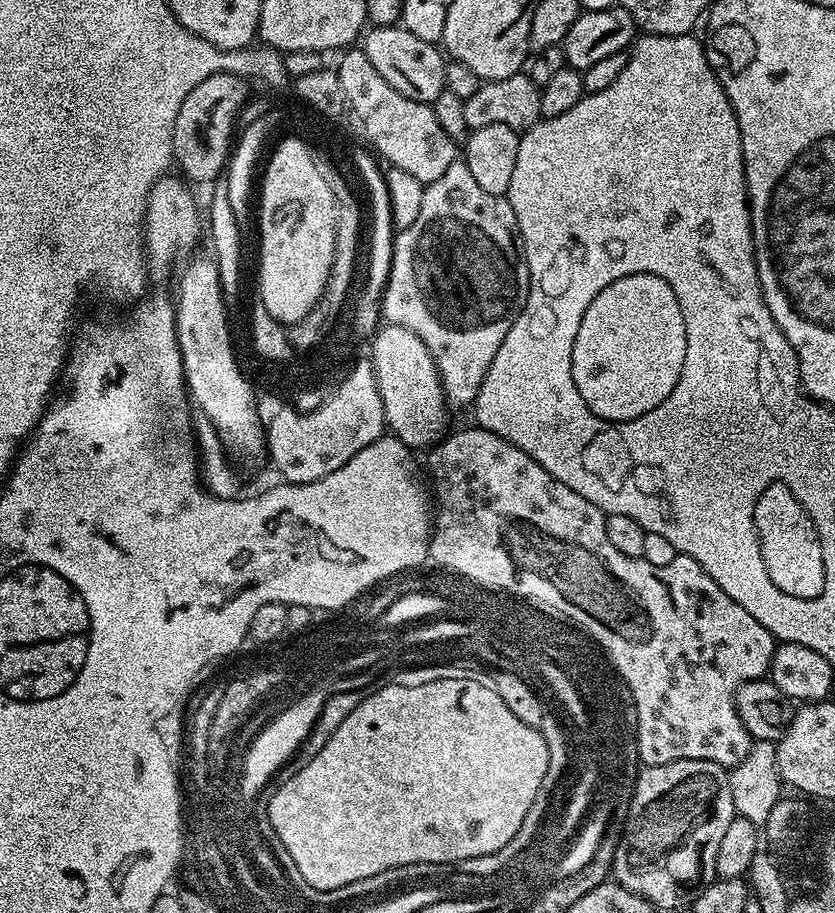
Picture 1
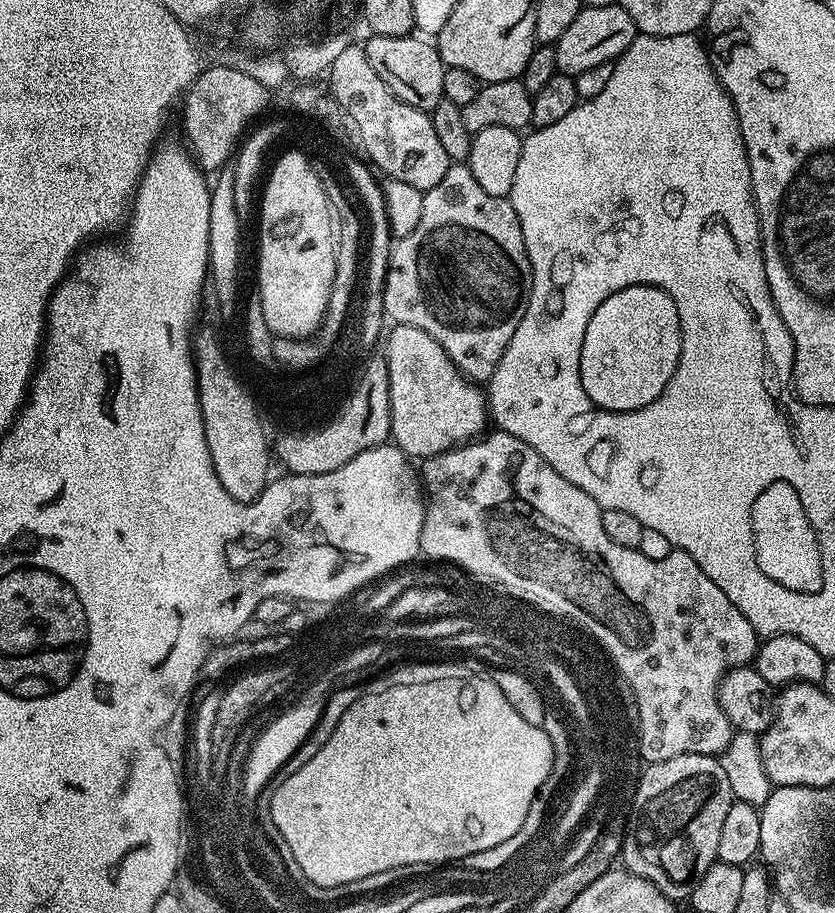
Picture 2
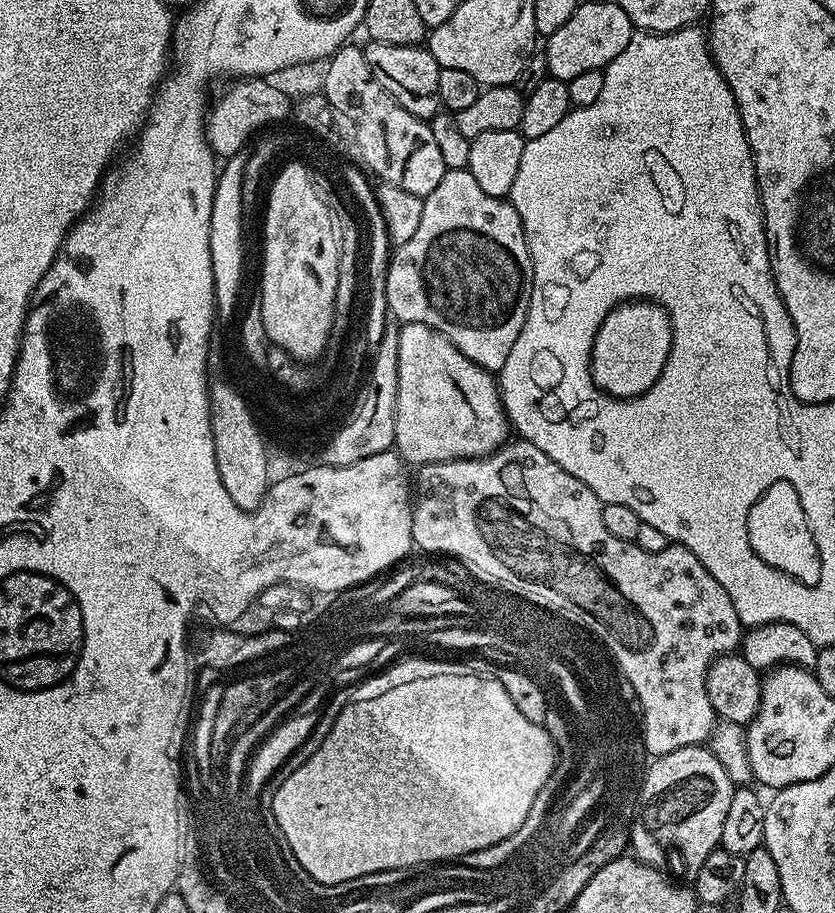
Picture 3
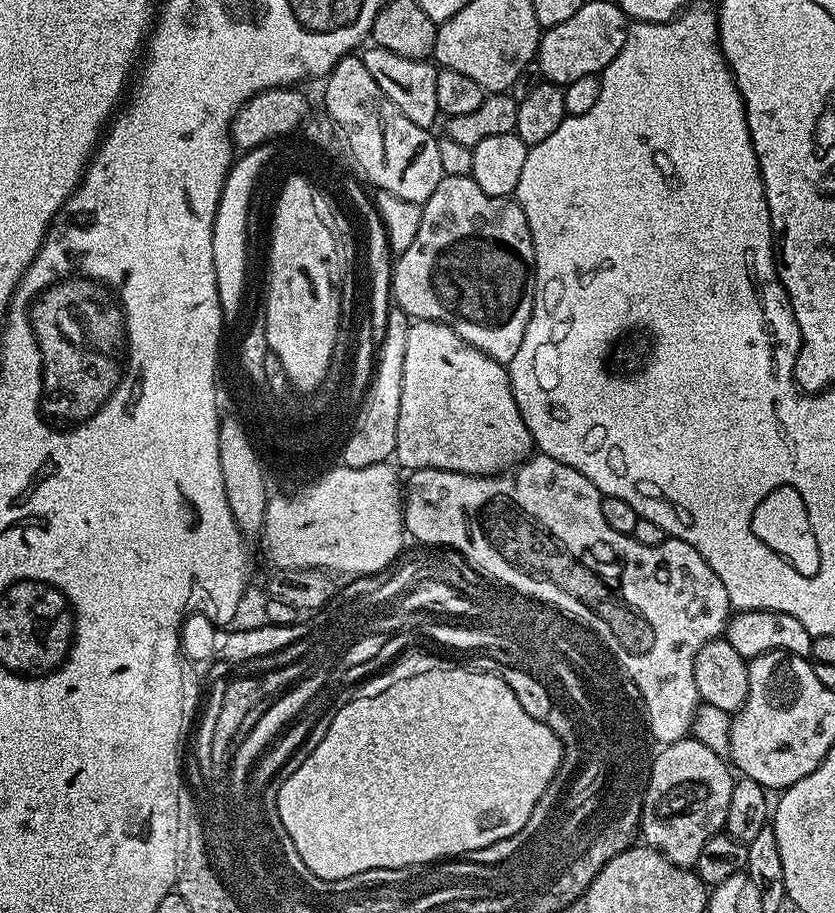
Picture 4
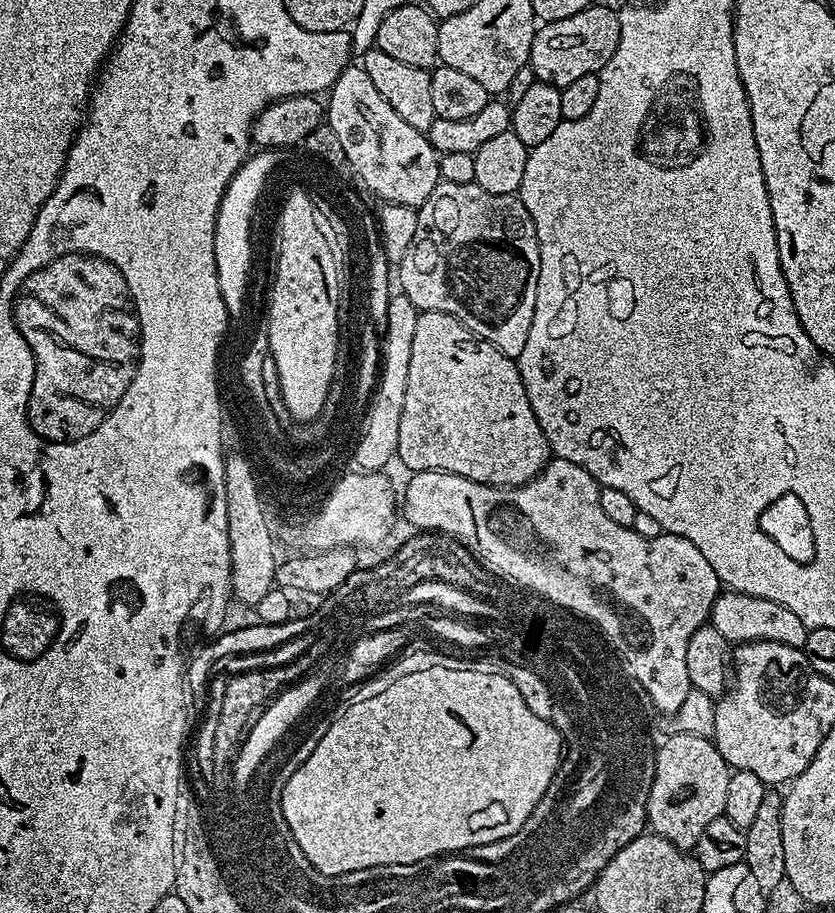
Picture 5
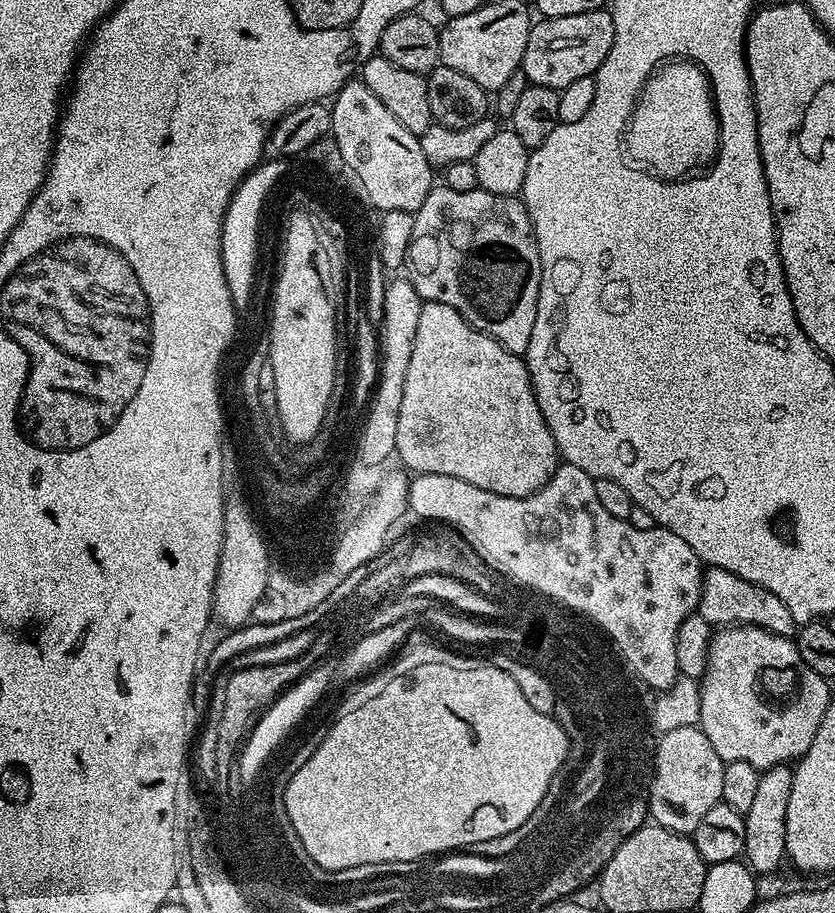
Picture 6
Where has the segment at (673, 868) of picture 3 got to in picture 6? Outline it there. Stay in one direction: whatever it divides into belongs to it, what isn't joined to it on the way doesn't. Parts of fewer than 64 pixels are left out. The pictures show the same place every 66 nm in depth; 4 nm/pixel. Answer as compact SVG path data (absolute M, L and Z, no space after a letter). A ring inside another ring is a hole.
M698 726L663 733L656 746L656 773L652 776L652 793L648 799L651 819L671 832L695 833L698 822L722 801L725 763Z

